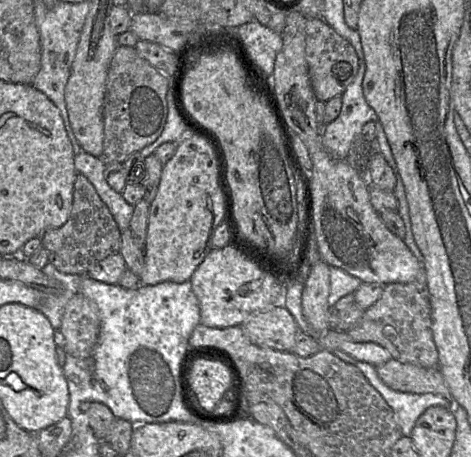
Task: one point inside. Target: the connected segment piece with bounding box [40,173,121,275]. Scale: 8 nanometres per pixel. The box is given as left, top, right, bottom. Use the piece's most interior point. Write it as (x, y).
(90, 234)

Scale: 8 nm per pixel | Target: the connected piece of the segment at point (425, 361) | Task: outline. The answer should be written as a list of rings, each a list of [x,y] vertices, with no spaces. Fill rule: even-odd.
[[[422,269],[414,280],[408,283],[390,283],[384,286],[380,298],[367,310],[357,325],[346,332],[339,332],[334,329],[328,329],[319,335],[318,343],[321,349],[333,352],[344,341],[353,342],[373,342],[386,349],[392,358],[402,362],[410,363],[424,368],[439,368],[438,351],[433,340],[431,304],[427,286],[425,270]]]

